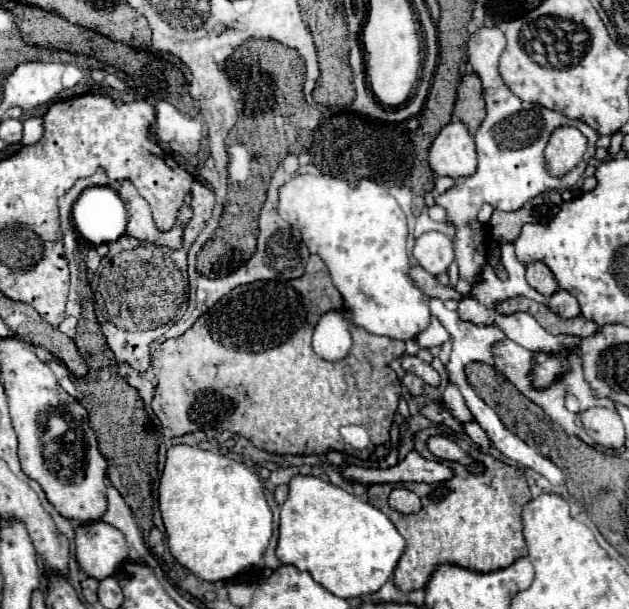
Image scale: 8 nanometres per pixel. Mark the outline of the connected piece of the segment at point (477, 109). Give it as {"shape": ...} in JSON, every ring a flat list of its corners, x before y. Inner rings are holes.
{"shape":[[469,72,463,76,461,86,457,88,453,116,467,126,471,136,481,126,485,118,485,102,483,102,483,92,481,92,481,80,475,72]]}

